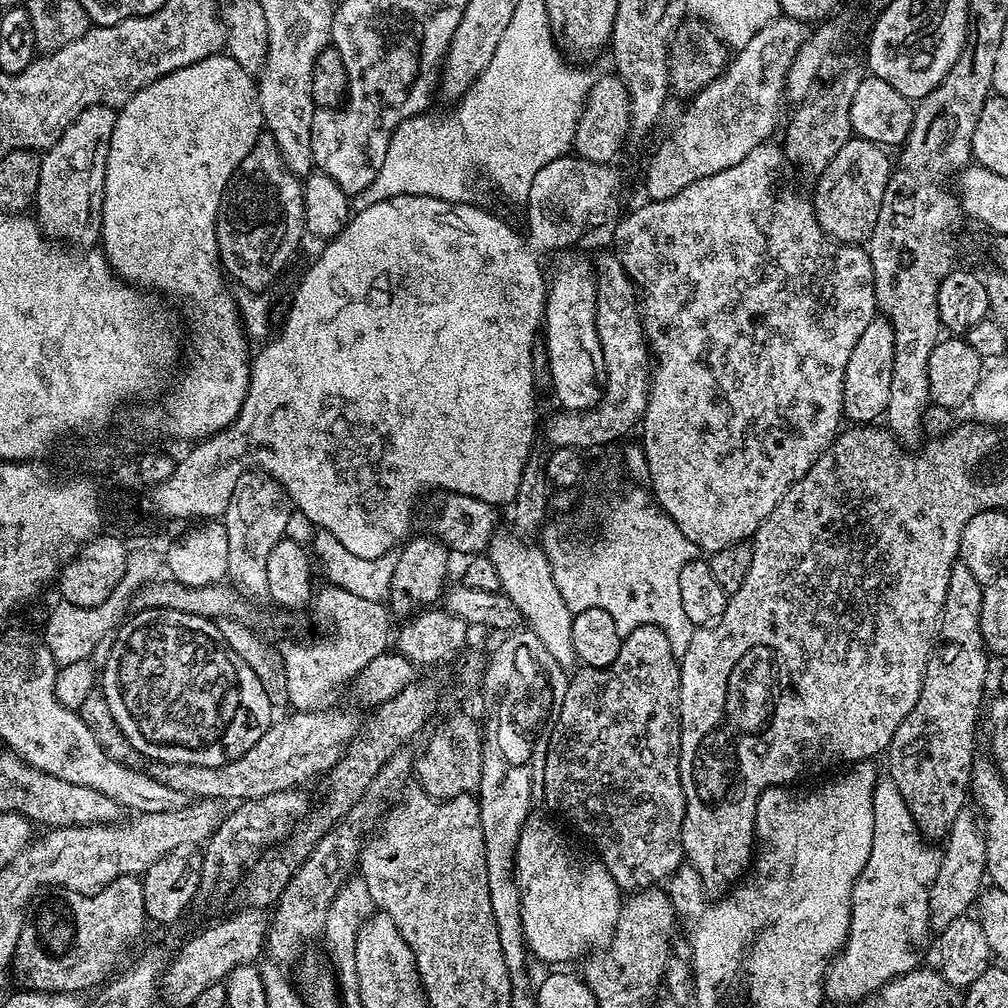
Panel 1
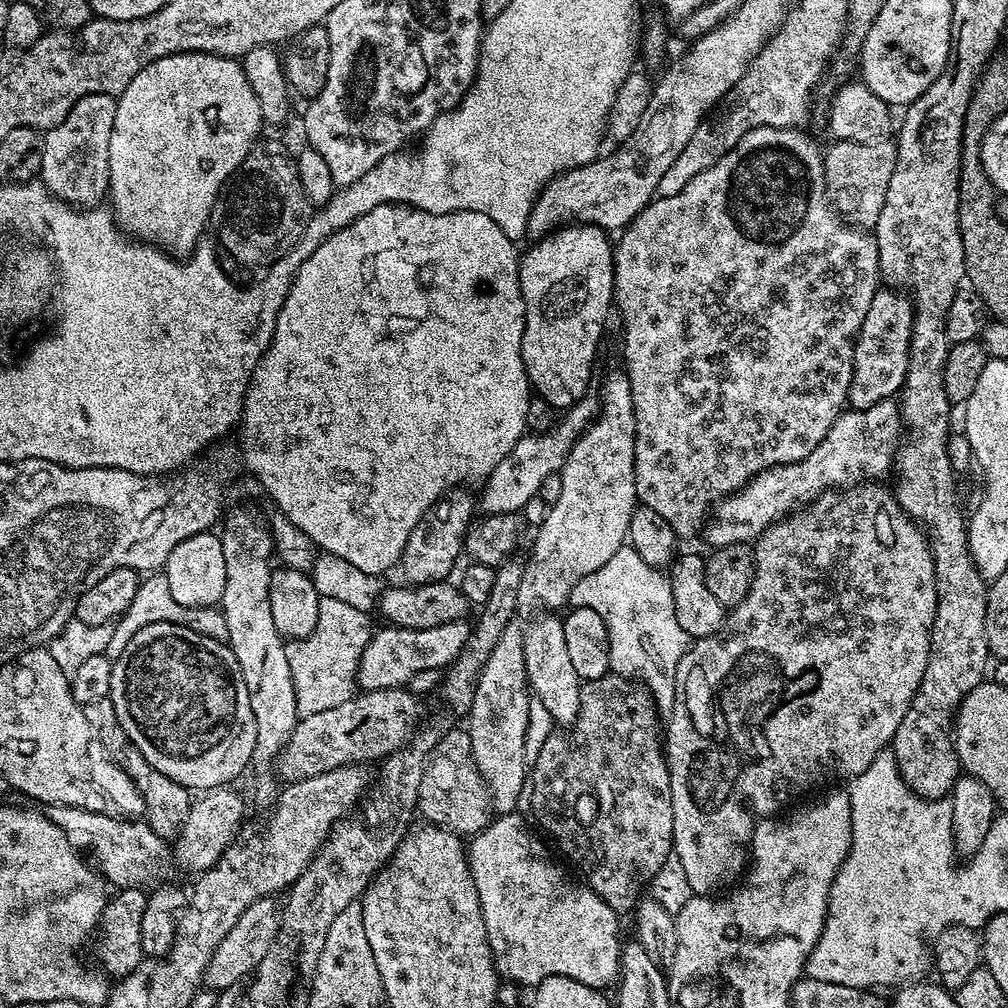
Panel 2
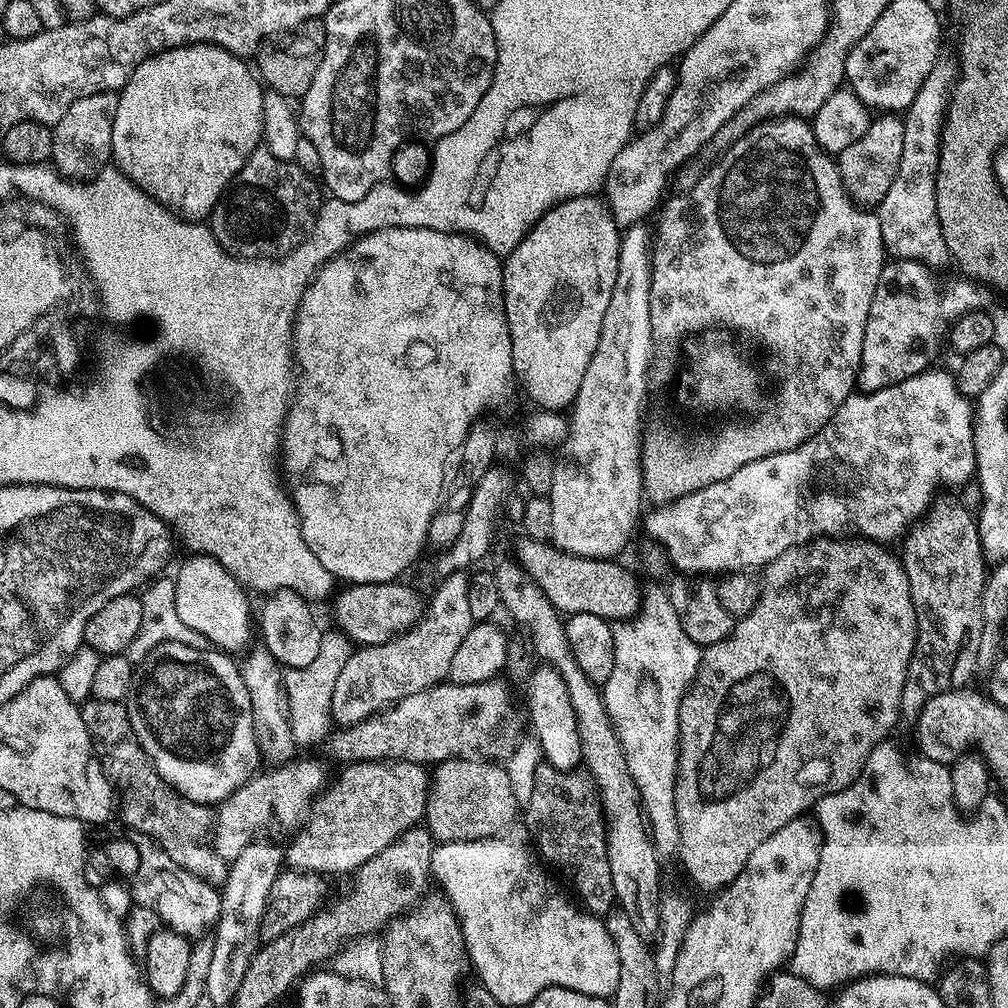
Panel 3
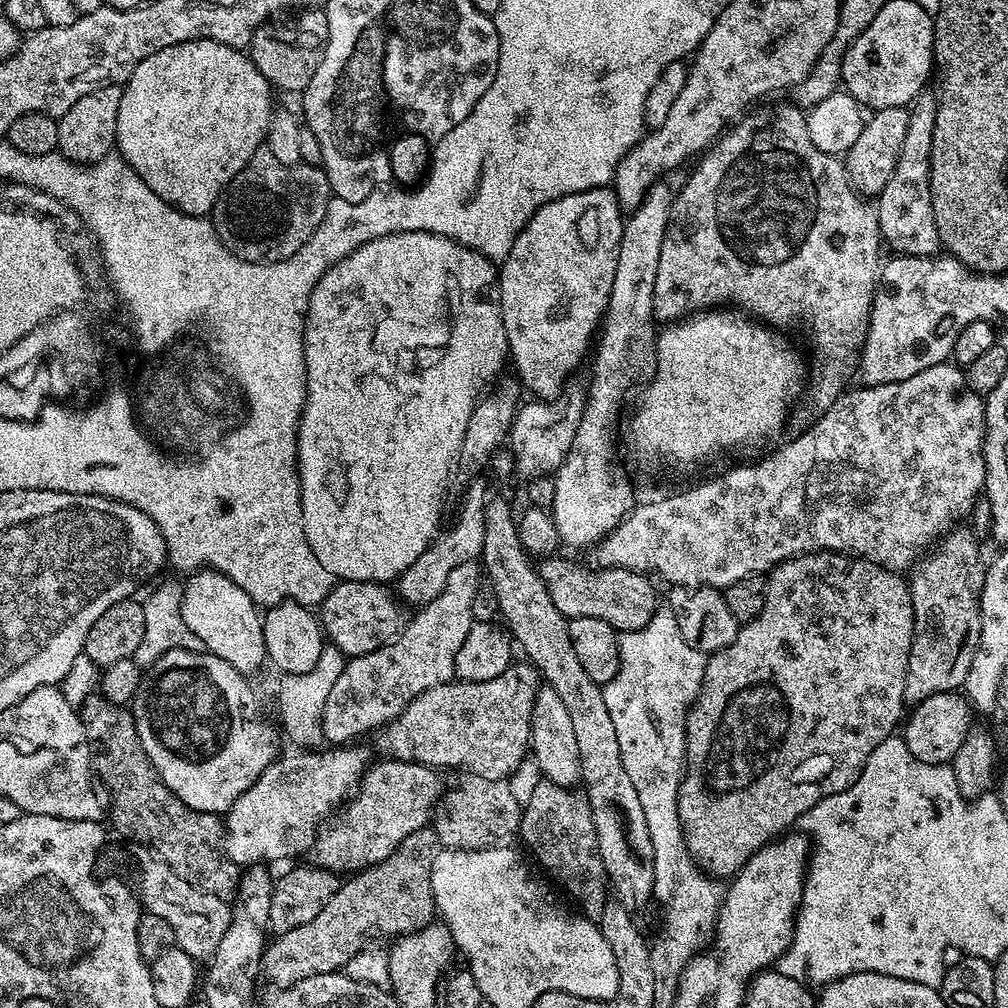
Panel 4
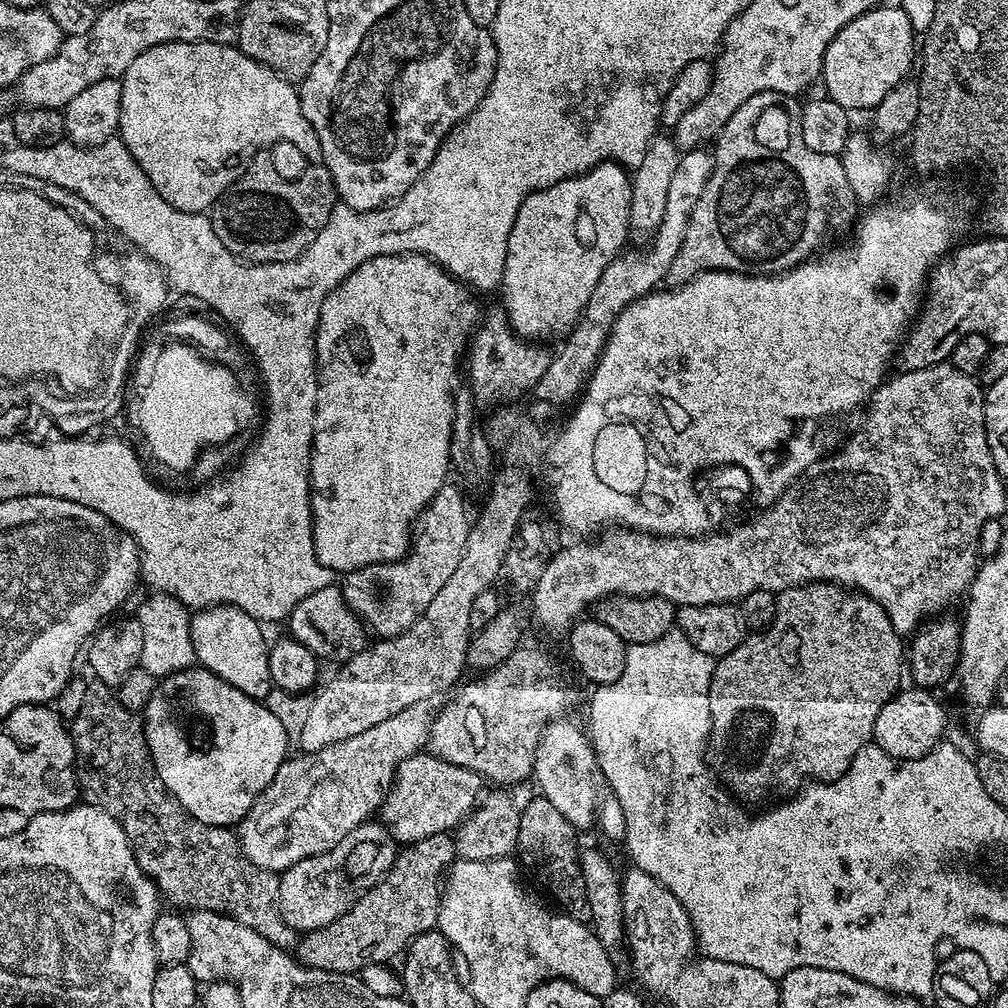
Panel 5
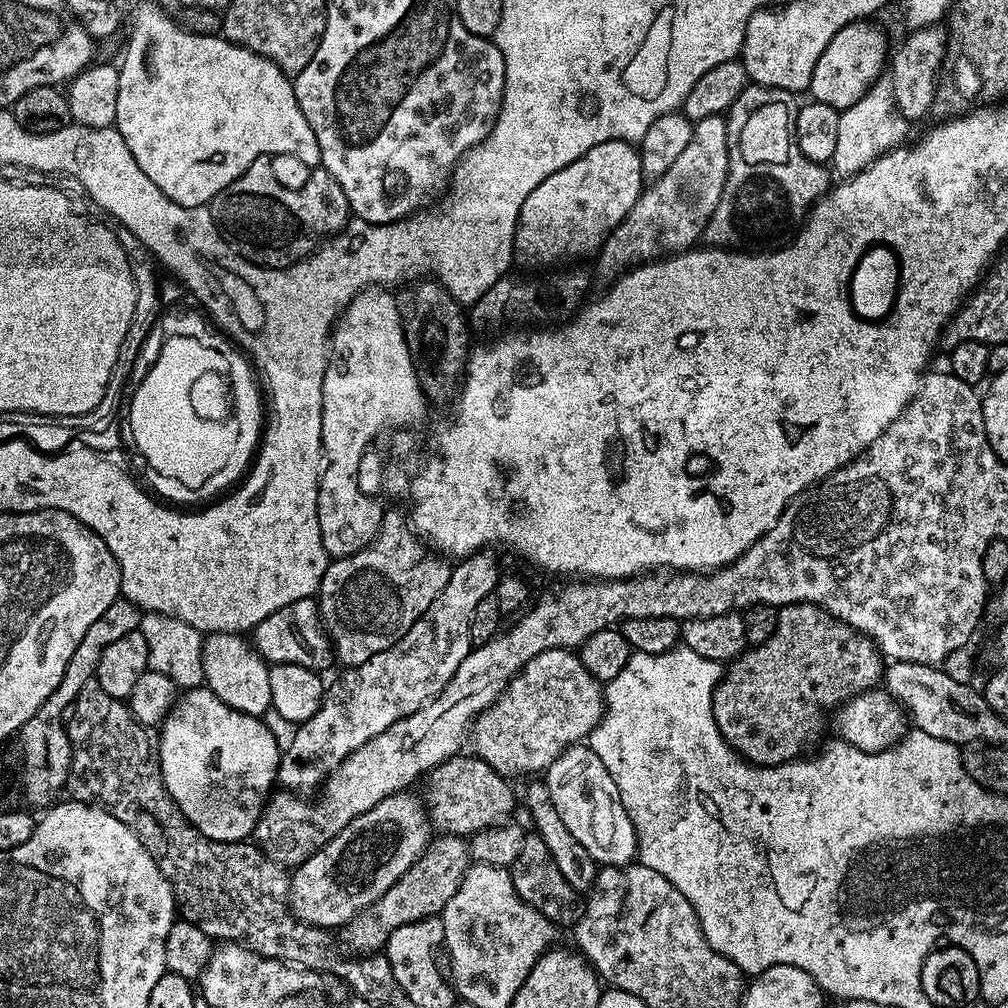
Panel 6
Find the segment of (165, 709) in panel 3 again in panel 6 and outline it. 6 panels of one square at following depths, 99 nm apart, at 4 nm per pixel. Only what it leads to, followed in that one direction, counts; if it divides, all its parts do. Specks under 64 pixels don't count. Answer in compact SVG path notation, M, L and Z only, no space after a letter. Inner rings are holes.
M207 686L187 689L173 704L169 710L168 716L164 719L164 723L159 725L160 739L160 760L162 778L165 780L166 790L172 795L174 802L181 808L182 814L193 824L197 830L206 835L211 840L218 842L226 842L227 844L239 844L247 841L249 837L255 833L256 823L260 820L260 815L264 812L264 806L268 803L270 793L273 791L274 785L277 783L276 772L280 769L280 749L275 744L274 735L267 728L263 719L258 716L240 713L236 709L232 709L218 698Z

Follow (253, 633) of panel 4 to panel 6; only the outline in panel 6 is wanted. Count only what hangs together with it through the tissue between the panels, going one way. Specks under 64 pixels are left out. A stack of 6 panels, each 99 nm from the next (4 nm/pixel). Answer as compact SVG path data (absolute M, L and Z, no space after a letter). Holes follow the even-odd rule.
M209 633L204 639L202 666L205 685L232 709L258 717L271 709L270 666L243 635Z

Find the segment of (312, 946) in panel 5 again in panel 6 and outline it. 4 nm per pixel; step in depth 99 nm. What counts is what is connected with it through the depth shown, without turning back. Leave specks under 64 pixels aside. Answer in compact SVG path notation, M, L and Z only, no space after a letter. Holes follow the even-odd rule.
M437 835L429 843L427 850L416 859L414 866L410 866L410 870L402 874L402 878L398 878L398 882L390 886L390 890L386 890L382 898L375 900L366 910L358 913L350 923L339 929L339 943L352 954L379 953L390 938L390 934L398 930L398 926L406 926L422 918L440 916L450 902L450 898L454 898L469 867L468 840L462 836Z

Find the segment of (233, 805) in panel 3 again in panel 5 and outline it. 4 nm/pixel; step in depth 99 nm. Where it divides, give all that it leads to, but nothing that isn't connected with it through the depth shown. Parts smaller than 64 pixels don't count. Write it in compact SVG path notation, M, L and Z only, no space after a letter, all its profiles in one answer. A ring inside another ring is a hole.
M439 695L422 698L398 714L317 752L293 755L278 766L278 774L256 796L254 806L238 825L240 848L254 862L277 874L311 856L322 854L350 830L365 823L377 811L392 787L398 766L428 743L428 731L442 700Z

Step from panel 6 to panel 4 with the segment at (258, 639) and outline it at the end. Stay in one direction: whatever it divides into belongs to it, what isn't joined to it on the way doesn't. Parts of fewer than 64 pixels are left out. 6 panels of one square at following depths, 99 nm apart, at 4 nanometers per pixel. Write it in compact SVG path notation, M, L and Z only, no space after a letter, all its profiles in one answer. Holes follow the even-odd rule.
M341 580L319 604L320 627L330 644L345 657L370 654L370 650L378 650L400 635L406 623L405 617L400 617L401 605L395 599L392 601L384 588L383 583L371 580Z

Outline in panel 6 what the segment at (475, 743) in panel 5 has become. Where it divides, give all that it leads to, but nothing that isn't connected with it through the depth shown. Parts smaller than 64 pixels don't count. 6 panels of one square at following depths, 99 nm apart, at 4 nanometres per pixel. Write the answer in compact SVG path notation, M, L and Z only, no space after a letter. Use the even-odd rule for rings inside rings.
M567 648L546 650L520 667L519 674L510 681L503 694L475 721L475 755L485 760L495 772L505 778L512 778L515 772L543 773L571 744L587 741L600 719L604 717L604 710L601 681L595 680L590 670L582 666L579 655Z

